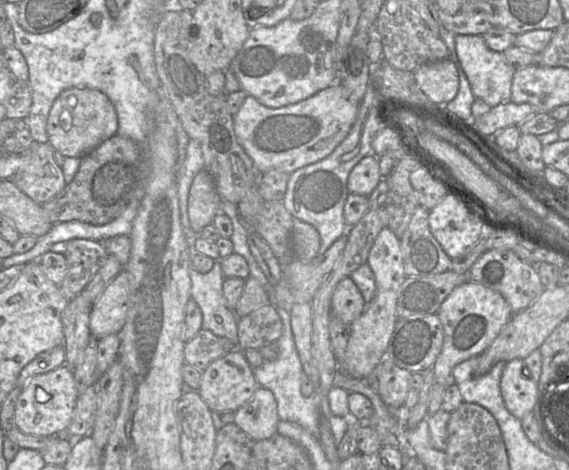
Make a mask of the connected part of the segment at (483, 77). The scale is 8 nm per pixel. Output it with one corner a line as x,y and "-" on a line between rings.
456,35
456,55
475,98
482,99
490,107
511,101
511,88
515,68
509,65
503,52
491,50
481,35

